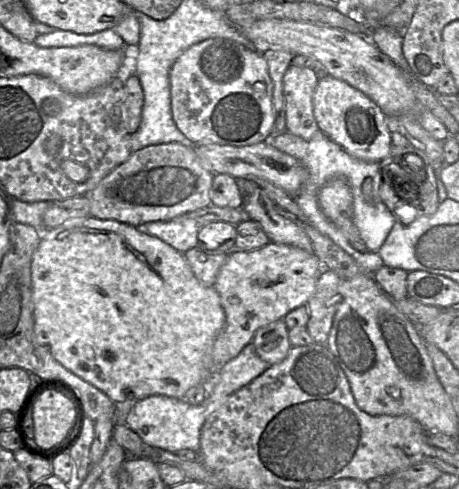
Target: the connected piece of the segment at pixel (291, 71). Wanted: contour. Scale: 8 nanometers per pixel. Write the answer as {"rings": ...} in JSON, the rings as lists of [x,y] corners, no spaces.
{"rings":[[[290,65],[283,76],[286,129],[311,139],[320,129],[313,113],[313,93],[319,77],[310,67]]]}

